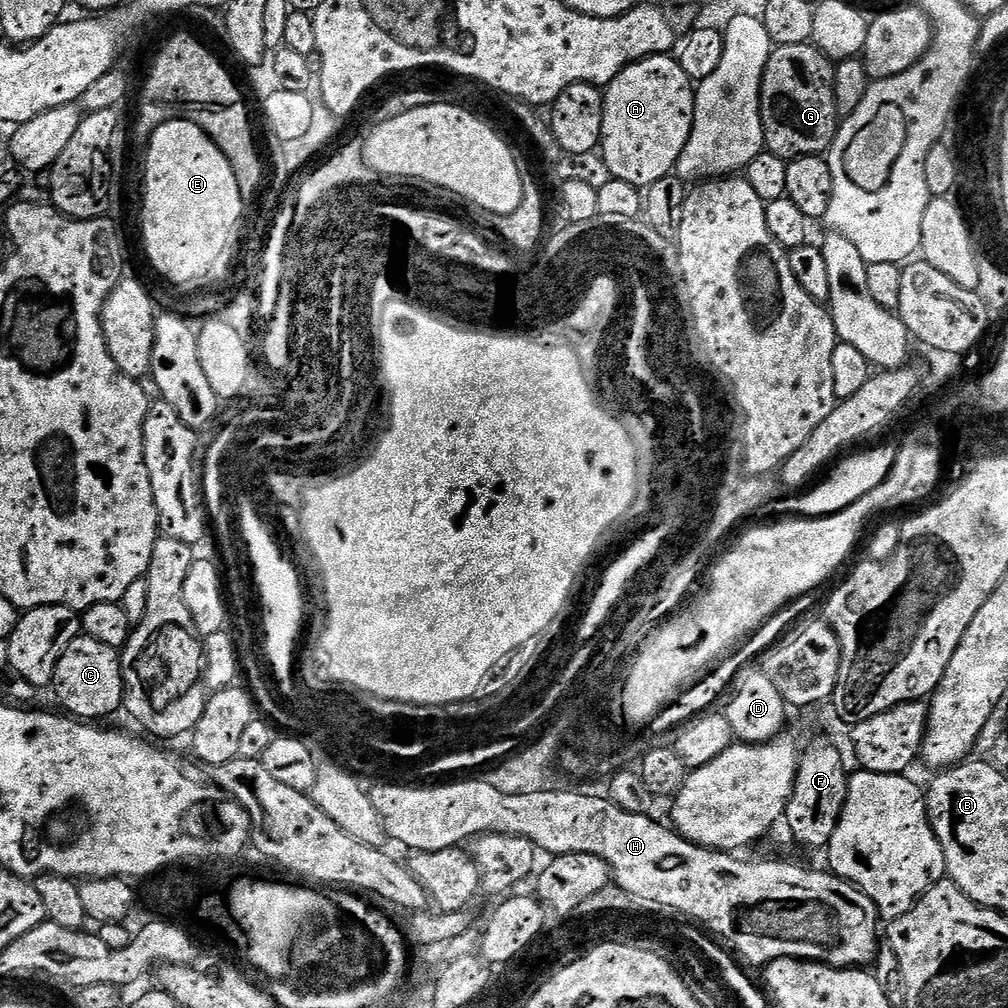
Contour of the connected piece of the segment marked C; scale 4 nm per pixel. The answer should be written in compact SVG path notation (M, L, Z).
M83 634L74 638L70 646L62 654L56 667L56 673L51 682L51 687L56 688L56 696L65 713L79 718L84 722L100 722L103 716L112 716L116 711L121 711L124 703L124 671L120 665L121 653L117 649L106 646L102 642L94 642L94 638Z

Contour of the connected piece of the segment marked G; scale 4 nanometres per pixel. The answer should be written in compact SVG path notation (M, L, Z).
M811 42L798 46L773 47L760 87L760 117L764 127L764 147L767 151L778 154L786 161L794 160L797 156L827 153L840 129L842 119L834 98L835 73L833 61Z

